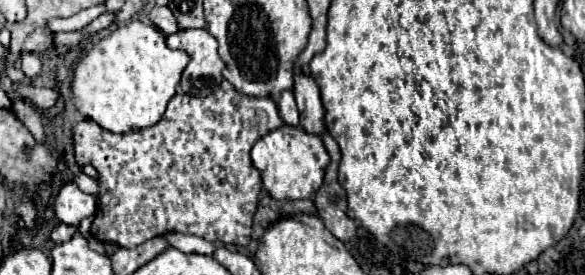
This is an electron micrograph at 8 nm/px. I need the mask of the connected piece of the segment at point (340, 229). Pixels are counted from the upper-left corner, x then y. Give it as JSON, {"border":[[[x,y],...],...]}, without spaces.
{"border":[[[324,132],[322,134],[322,142],[330,154],[330,166],[326,168],[326,176],[324,176],[324,184],[322,188],[316,192],[314,204],[318,210],[318,216],[324,220],[326,228],[342,242],[350,240],[356,234],[356,224],[354,220],[350,220],[346,216],[346,192],[342,190],[342,186],[336,180],[336,172],[338,172],[338,162],[340,162],[340,148],[334,142],[334,138]]]}

